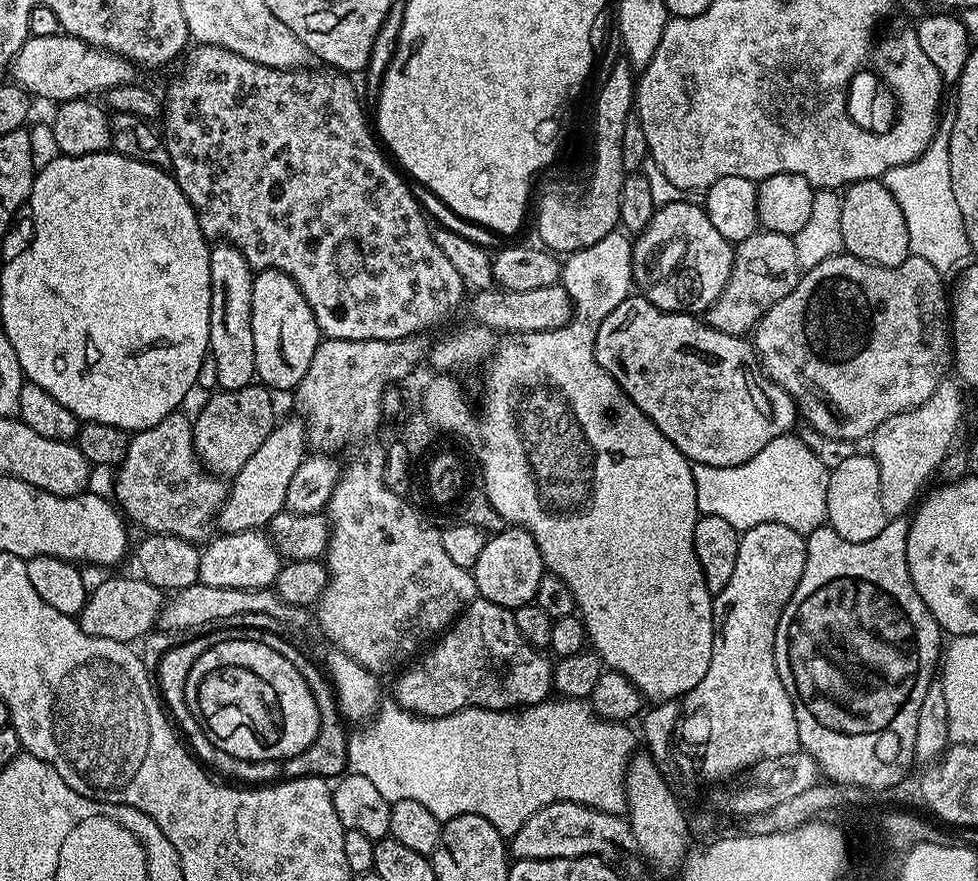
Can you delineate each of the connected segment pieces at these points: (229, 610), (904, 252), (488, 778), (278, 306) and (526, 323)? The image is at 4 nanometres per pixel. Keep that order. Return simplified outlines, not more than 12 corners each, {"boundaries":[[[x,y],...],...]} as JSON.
{"boundaries":[[[197,582],[165,599],[158,624],[190,630],[249,612],[284,626],[303,607],[275,587],[234,590]],[[883,179],[847,185],[847,255],[902,266],[910,234]],[[588,700],[417,716],[347,771],[510,838],[554,802],[624,816],[629,725]],[[252,278],[259,383],[295,390],[322,333],[294,278]],[[563,283],[476,292],[472,316],[497,334],[549,332],[574,315]]]}

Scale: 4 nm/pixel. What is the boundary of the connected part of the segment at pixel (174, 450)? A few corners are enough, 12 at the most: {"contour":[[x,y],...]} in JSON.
{"contour":[[183,411],[128,441],[114,500],[148,534],[204,542],[229,485]]}

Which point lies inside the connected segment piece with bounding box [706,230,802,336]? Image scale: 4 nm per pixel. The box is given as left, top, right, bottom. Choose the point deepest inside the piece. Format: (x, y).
(765, 268)

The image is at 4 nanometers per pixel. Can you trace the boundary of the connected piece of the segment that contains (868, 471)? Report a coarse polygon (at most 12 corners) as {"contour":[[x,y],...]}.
{"contour":[[848,456],[828,474],[827,527],[870,542],[890,522],[878,462]]}

